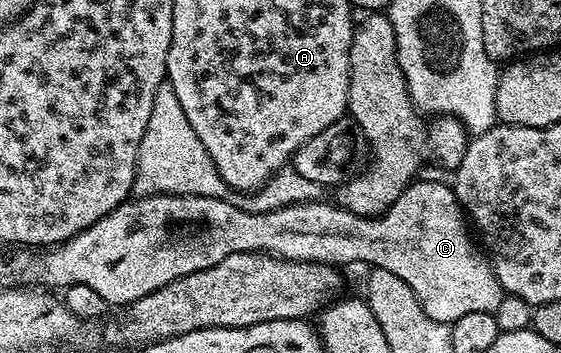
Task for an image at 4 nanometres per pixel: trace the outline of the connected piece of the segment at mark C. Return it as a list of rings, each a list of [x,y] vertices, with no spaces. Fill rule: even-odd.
[[[415,180],[380,217],[356,215],[337,203],[329,205],[326,199],[285,205],[267,213],[249,213],[242,209],[241,204],[234,202],[233,205],[226,197],[157,193],[155,197],[135,196],[123,201],[111,213],[104,215],[104,219],[92,223],[92,227],[69,237],[60,245],[36,254],[26,247],[26,265],[35,265],[35,280],[47,290],[62,291],[68,285],[87,285],[98,292],[107,306],[125,307],[180,279],[187,272],[204,271],[212,267],[212,263],[220,263],[220,259],[228,259],[228,255],[237,253],[264,253],[289,261],[315,261],[335,267],[358,265],[363,261],[366,267],[400,275],[400,279],[412,287],[424,312],[436,319],[436,323],[451,326],[456,319],[469,315],[471,311],[495,314],[504,296],[500,279],[496,279],[494,268],[490,265],[490,257],[476,241],[474,246],[473,240],[467,214],[456,199],[453,188],[442,181]]]

